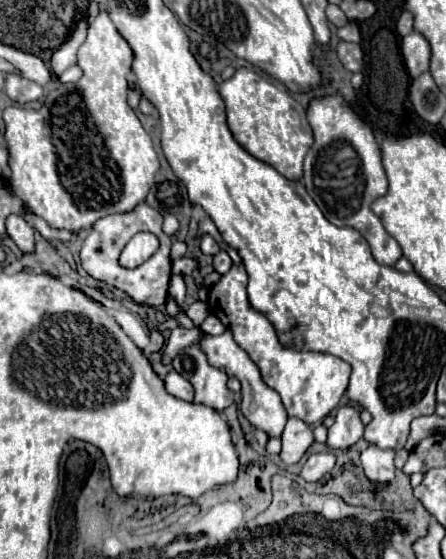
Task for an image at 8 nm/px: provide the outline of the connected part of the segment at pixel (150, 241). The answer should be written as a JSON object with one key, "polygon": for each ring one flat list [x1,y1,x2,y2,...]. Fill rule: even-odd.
{"polygon":[[139,232,139,234,135,234,125,244,125,248,123,248,121,256,119,256,119,264,123,268,137,268,147,258,151,258,157,248,159,248,159,240,157,240,155,234,151,234,151,232]]}

